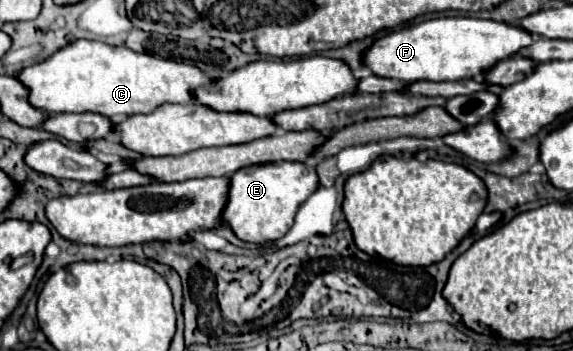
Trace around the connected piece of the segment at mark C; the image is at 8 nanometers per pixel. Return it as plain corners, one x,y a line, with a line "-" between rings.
79,39
75,43
69,43
61,51
57,51
53,57
47,61
35,63
27,69
23,69
19,75
19,81
23,85
29,85
31,95
29,101
33,107
43,109
47,113
101,113
111,119
121,117
131,117
137,113
153,113
159,105
163,103
191,103
195,101
193,91
201,85
211,83
211,79
195,65
187,63
177,63
171,59
159,59
149,53
137,53
131,51
129,47
115,47
107,45
101,41
89,41
89,39

